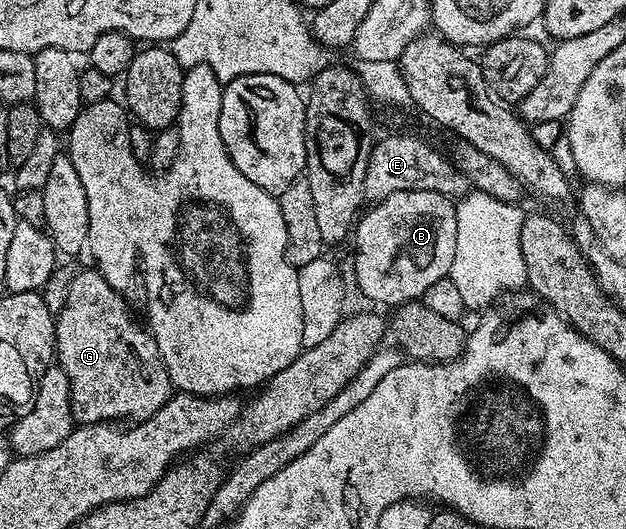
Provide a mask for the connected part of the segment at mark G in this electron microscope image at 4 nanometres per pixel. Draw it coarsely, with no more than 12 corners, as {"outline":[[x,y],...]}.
{"outline":[[98,269],[72,274],[55,359],[76,424],[173,394],[146,326]]}

